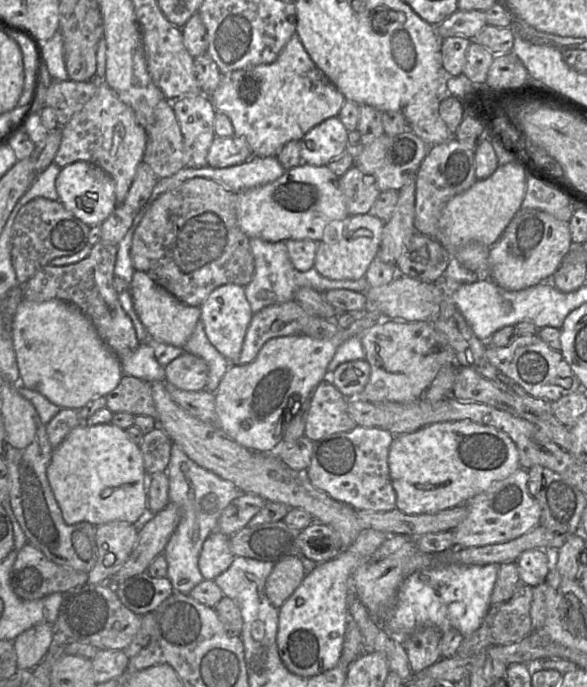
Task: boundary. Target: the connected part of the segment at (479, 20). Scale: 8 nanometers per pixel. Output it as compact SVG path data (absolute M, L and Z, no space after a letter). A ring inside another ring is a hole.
M457 10L436 27L440 39L452 36L465 36L474 39L487 25L484 11Z

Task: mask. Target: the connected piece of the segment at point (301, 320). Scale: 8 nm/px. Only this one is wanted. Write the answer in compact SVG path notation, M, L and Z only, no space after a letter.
M296 300L270 305L254 313L241 353L232 364L252 362L264 344L274 337L301 334L311 316Z

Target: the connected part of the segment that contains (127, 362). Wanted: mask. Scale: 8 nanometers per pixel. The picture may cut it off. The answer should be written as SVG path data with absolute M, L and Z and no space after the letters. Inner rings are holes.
M141 342L129 357L121 359L123 375L134 376L148 383L165 381L165 367L157 361L153 348Z

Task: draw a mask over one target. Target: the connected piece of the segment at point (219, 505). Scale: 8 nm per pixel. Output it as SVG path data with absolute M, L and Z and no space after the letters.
M172 443L167 475L169 503L179 508L180 519L163 551L168 564L166 577L170 580L174 592L189 595L190 591L204 580L198 566L203 543L217 530L223 510L241 491L233 483L196 464L175 443Z

